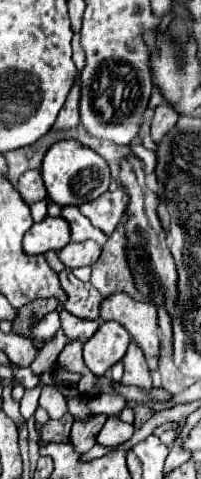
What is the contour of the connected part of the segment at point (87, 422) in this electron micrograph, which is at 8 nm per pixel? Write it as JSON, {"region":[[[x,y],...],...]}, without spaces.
{"region":[[[98,413],[98,415],[90,415],[88,419],[74,421],[72,433],[70,433],[70,441],[74,443],[78,453],[86,453],[86,451],[90,451],[94,447],[96,437],[98,437],[100,429],[104,427],[106,419],[108,417],[104,413]]]}

